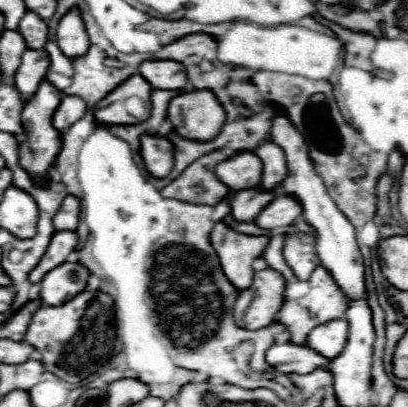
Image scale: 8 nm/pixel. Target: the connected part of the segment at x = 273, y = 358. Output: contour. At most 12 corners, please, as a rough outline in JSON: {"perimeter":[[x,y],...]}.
{"perimeter":[[274,344],[266,362],[282,374],[310,374],[330,358],[294,346]]}

